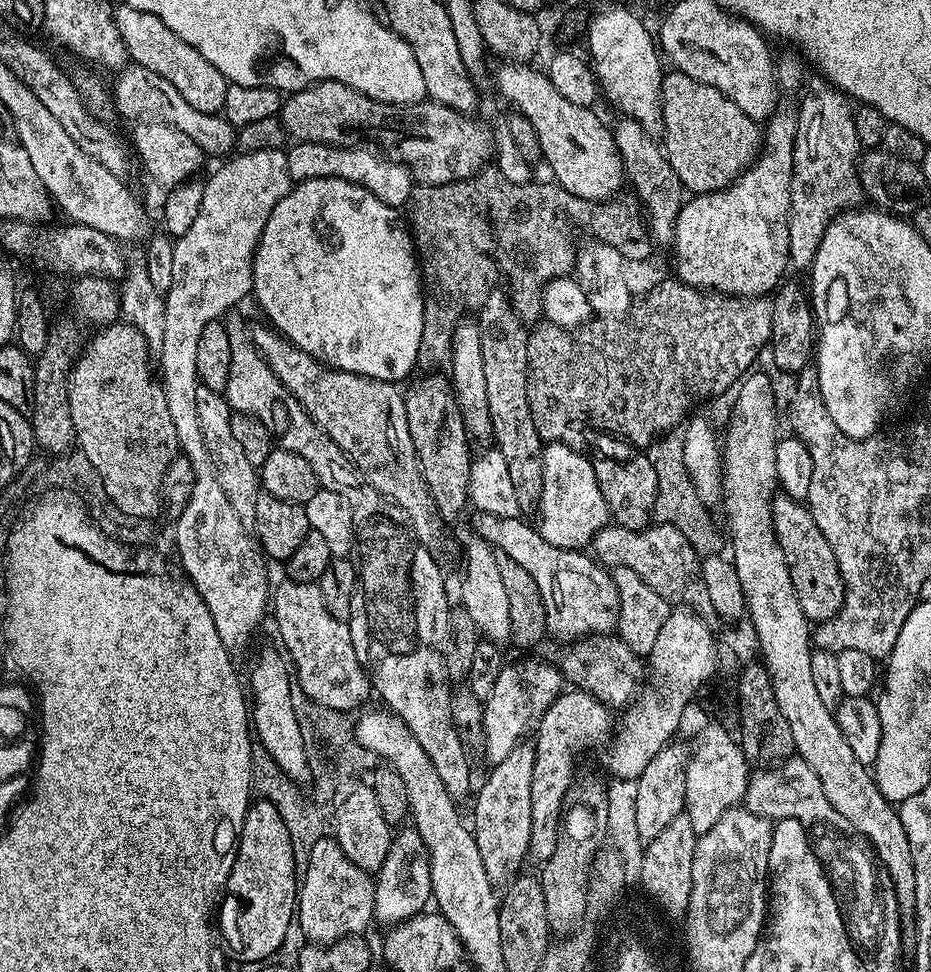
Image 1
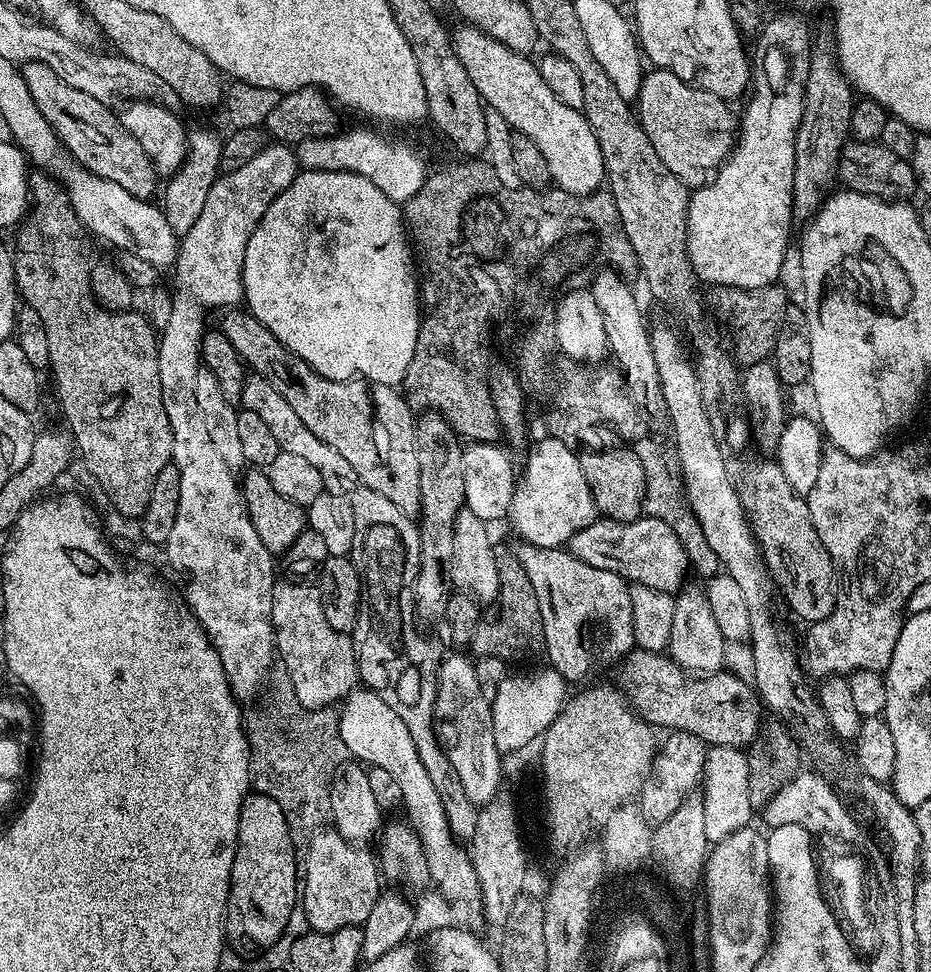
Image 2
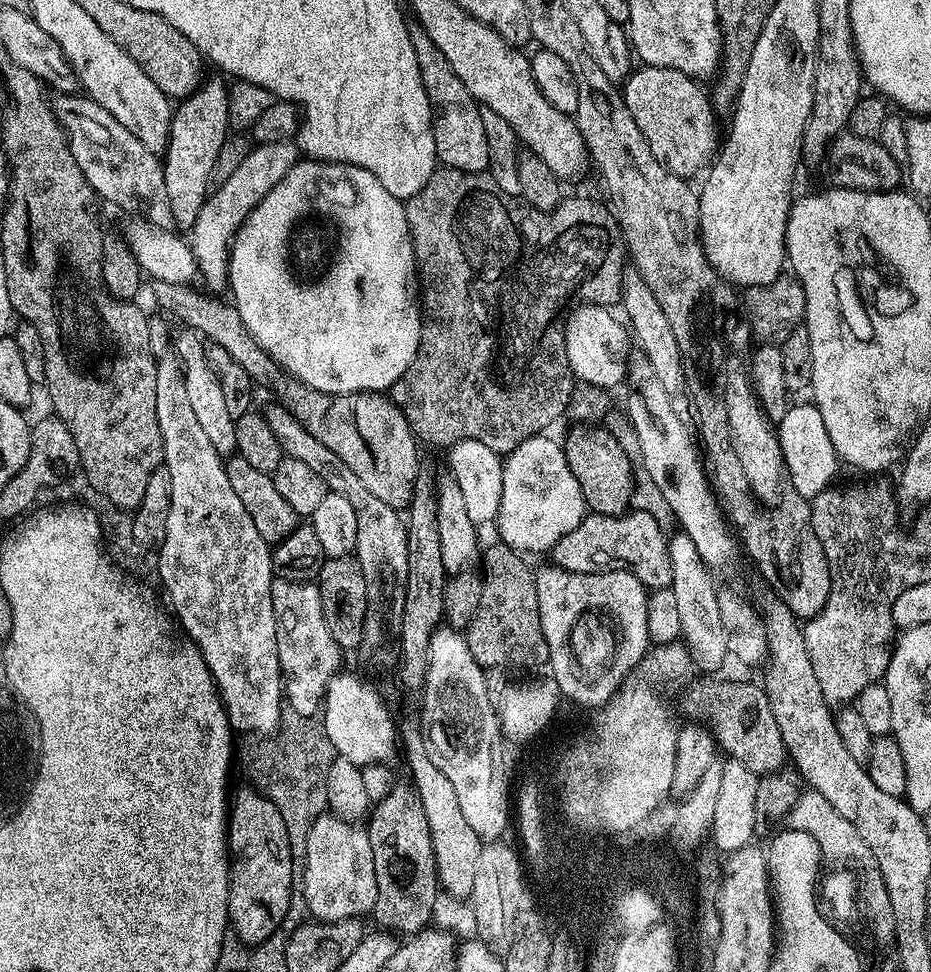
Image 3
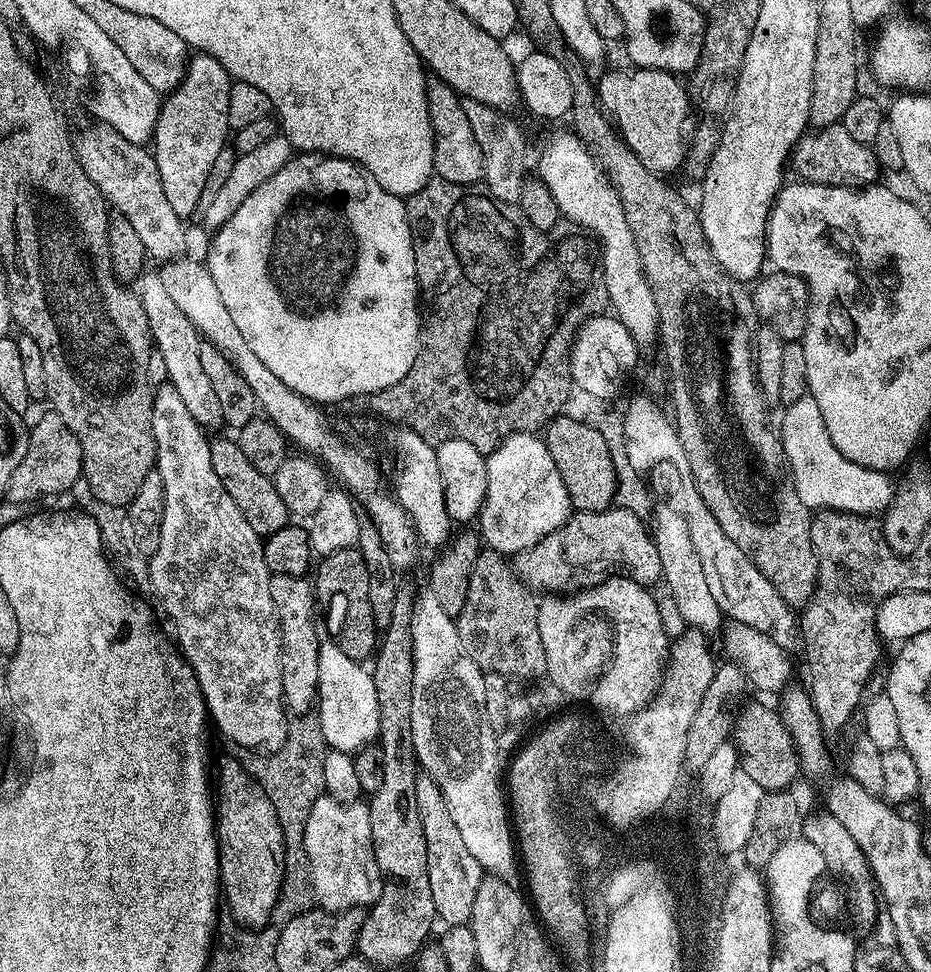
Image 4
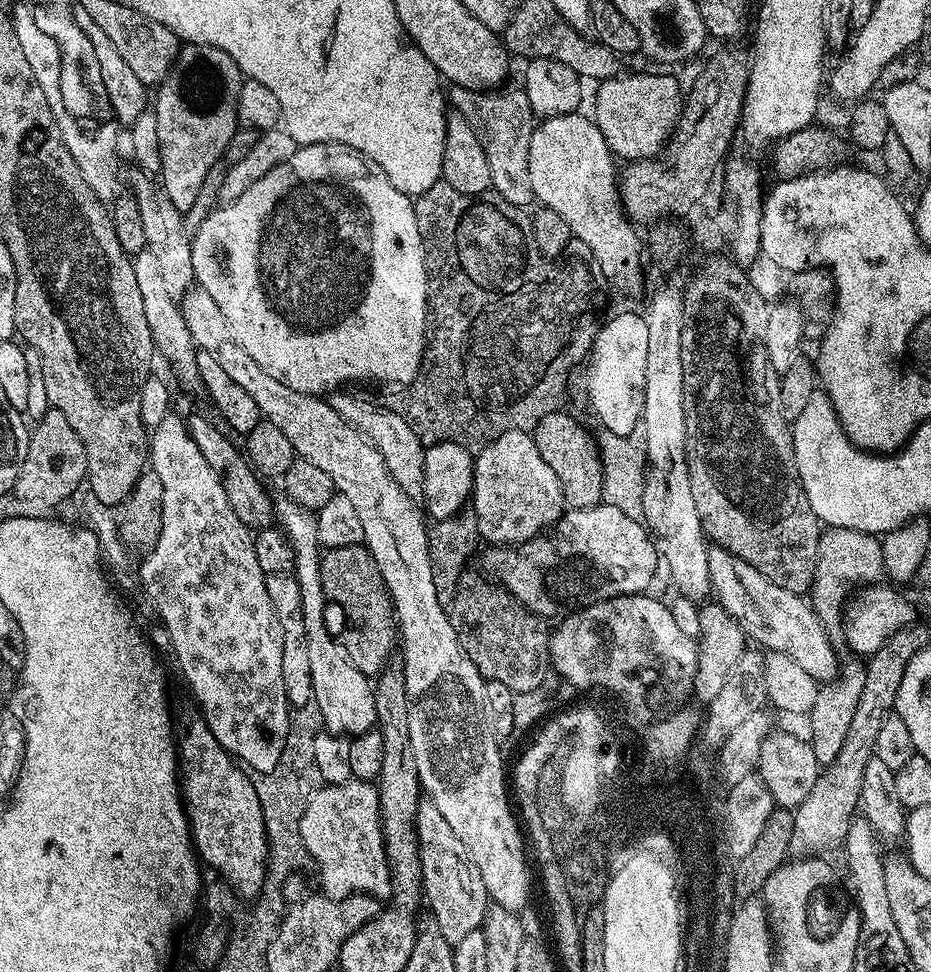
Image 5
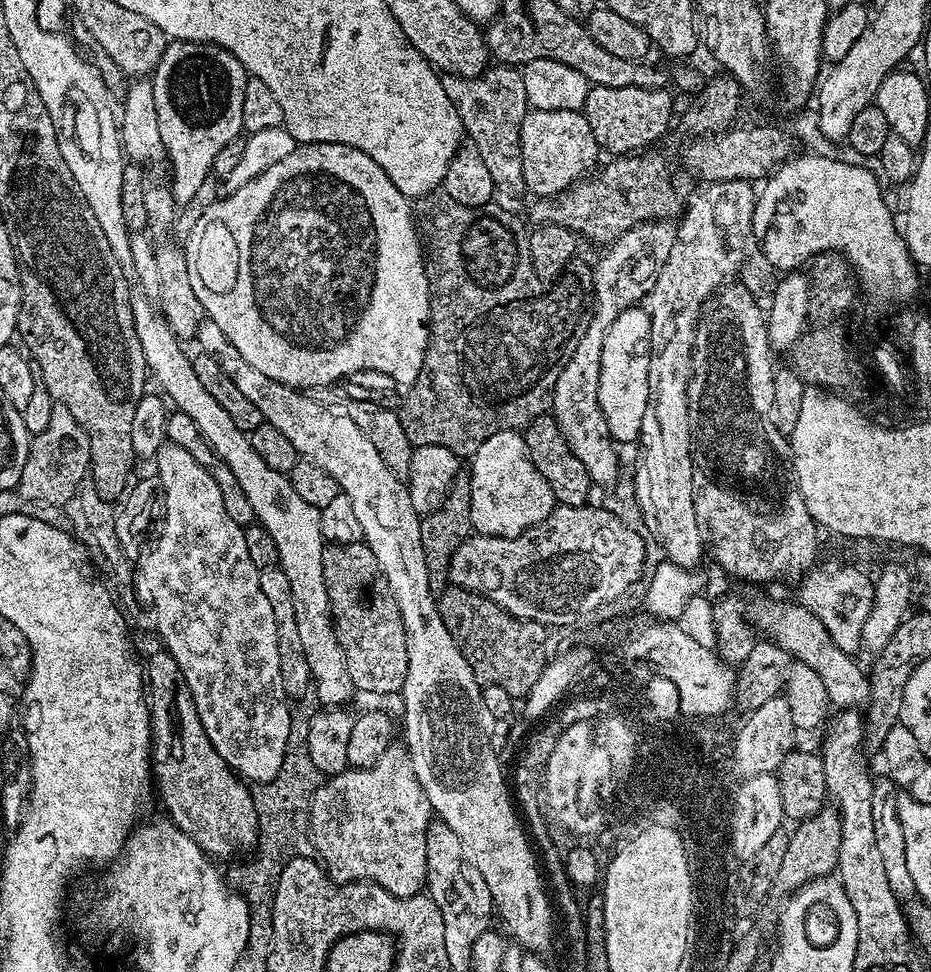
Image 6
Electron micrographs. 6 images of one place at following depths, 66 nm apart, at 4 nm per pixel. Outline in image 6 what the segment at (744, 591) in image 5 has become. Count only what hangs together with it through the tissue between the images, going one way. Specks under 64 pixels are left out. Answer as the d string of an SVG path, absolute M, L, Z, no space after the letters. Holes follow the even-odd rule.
M768 602L758 608L754 615L757 629L772 643L789 655L791 659L809 666L823 680L829 703L840 710L854 710L865 707L869 700L867 673L855 664L853 655L833 647L829 632L816 615L797 603L780 604Z

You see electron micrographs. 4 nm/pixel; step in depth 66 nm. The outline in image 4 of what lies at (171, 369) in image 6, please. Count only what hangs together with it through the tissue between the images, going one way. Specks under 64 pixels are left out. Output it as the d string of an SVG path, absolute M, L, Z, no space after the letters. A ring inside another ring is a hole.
M321 639L316 694L324 741L333 752L355 754L379 737L378 694L374 694L371 671L364 667L361 661L346 655L335 639Z

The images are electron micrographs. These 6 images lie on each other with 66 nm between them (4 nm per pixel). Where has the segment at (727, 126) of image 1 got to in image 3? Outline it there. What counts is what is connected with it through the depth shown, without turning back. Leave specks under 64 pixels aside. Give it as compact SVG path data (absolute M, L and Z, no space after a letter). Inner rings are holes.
M647 66L637 67L622 84L624 101L650 146L650 154L675 176L692 178L695 172L703 173L717 155L722 140L722 128L720 132L712 109L713 97L700 88L703 87L697 81L678 70Z

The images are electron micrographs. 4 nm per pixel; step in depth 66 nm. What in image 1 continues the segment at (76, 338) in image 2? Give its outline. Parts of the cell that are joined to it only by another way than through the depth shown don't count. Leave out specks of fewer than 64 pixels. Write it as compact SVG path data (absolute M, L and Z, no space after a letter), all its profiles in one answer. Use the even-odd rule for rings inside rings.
M113 322L97 331L92 341L83 345L82 351L68 373L68 405L70 418L76 419L76 428L88 456L95 461L96 468L107 484L112 499L120 504L118 510L126 518L139 513L159 517L162 507L160 496L165 495L164 475L180 452L178 434L174 430L174 418L170 418L170 406L166 406L164 385L157 373L148 365L150 349L146 338L135 326L127 322Z

